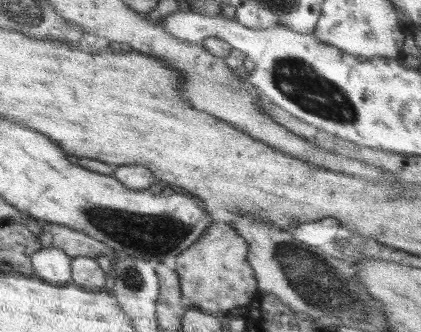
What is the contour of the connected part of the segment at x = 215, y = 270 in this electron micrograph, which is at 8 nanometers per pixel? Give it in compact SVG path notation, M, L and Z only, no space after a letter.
M212 222L190 248L175 258L180 288L183 296L190 300L189 306L220 316L232 308L247 306L258 293L256 276L247 259L248 251L248 243L232 226Z

